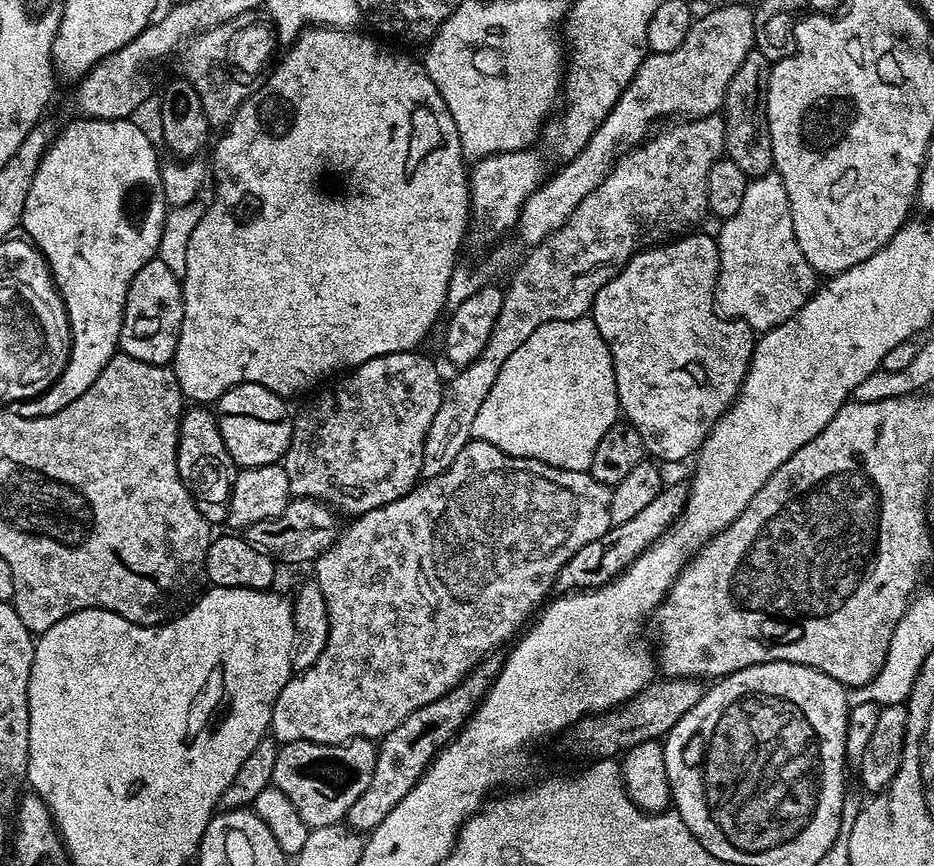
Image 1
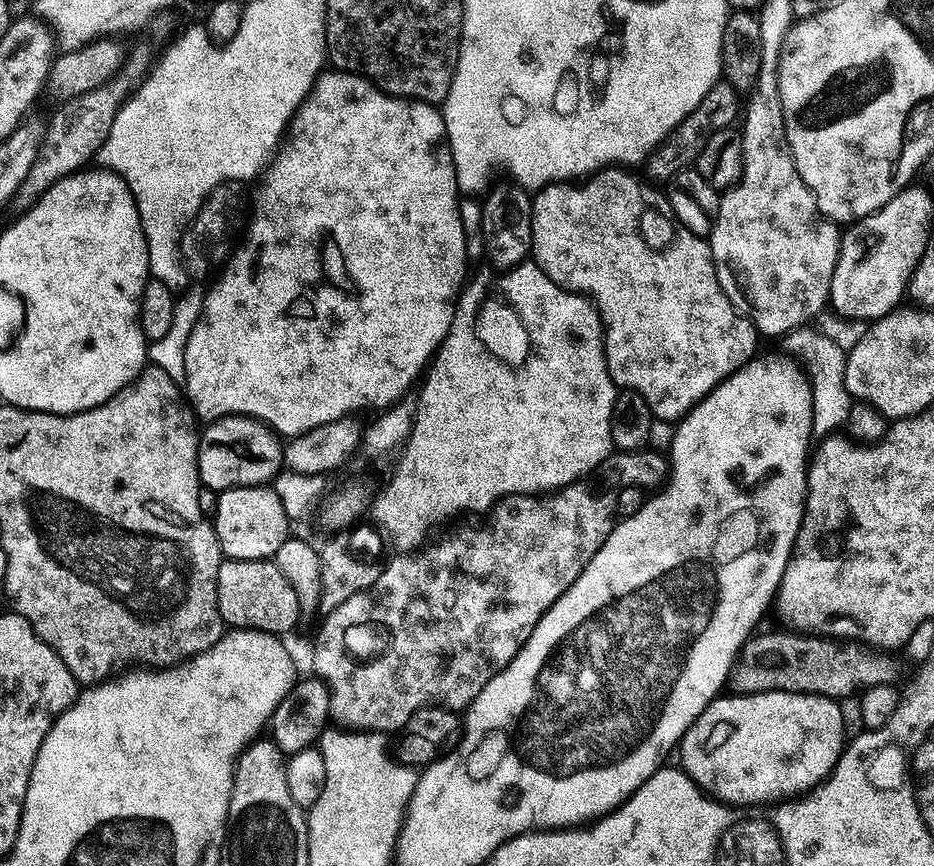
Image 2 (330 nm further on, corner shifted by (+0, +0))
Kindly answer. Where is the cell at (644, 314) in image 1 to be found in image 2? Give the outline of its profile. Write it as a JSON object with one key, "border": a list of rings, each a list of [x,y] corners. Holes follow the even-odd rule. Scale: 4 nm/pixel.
{"border":[[[609,166],[600,169],[598,172],[593,172],[591,176],[587,177],[583,182],[561,182],[558,184],[548,184],[544,188],[539,189],[531,197],[532,202],[532,249],[531,259],[543,270],[551,280],[558,286],[567,288],[570,292],[578,292],[588,297],[596,306],[596,312],[600,316],[600,322],[604,325],[604,353],[606,354],[606,366],[610,370],[612,380],[617,386],[624,390],[631,390],[642,394],[642,398],[646,402],[646,406],[650,406],[653,417],[657,421],[660,420],[672,420],[671,422],[679,421],[681,418],[692,409],[695,404],[702,399],[703,396],[709,396],[709,394],[717,388],[724,379],[730,374],[734,374],[739,368],[747,364],[749,360],[753,359],[757,355],[756,352],[756,340],[758,341],[758,333],[756,327],[753,326],[752,321],[747,320],[741,312],[736,311],[736,308],[730,302],[730,298],[726,298],[726,294],[722,290],[722,286],[718,282],[718,274],[716,273],[716,267],[714,266],[714,258],[712,257],[712,246],[711,243],[705,237],[699,236],[698,234],[690,234],[690,230],[686,230],[686,226],[682,226],[682,222],[678,222],[678,218],[674,218],[674,210],[670,210],[670,202],[668,201],[667,195],[663,191],[660,192],[656,188],[651,188],[648,184],[643,184],[638,177],[635,176],[635,171],[629,170],[624,166]]]}

